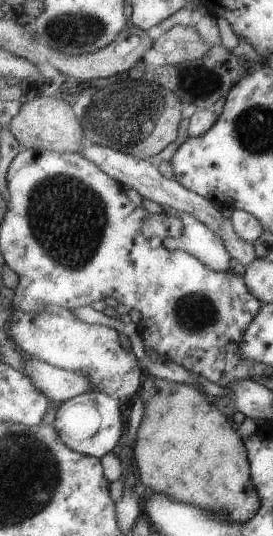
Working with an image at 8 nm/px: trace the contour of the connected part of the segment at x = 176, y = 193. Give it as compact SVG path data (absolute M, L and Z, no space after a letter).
M88 142L85 143L85 148L79 154L87 160L93 161L120 185L134 188L143 198L155 201L158 205L169 206L176 211L189 213L196 220L200 220L202 224L206 224L210 230L214 230L218 236L222 237L222 242L224 242L224 246L227 246L232 258L236 258L246 269L256 260L257 252L254 244L244 242L244 238L240 238L236 234L232 217L226 218L222 216L211 200L185 188L176 178L166 176L158 167L156 168L154 164L150 164L148 159L137 160L124 152L101 145L90 145Z

